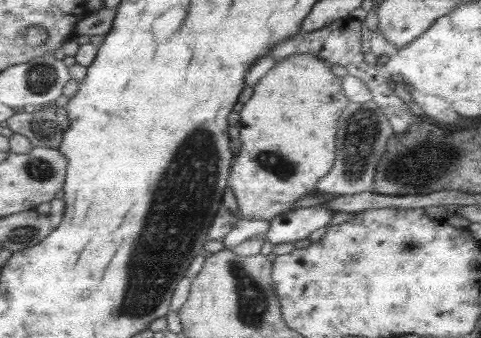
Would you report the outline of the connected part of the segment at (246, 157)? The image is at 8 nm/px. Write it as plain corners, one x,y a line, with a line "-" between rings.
293,55
289,58
285,58
277,62
267,73
260,77
257,84
253,87
253,92
247,101
242,103
241,109
239,110
238,125
234,134
239,139
239,149
237,153
234,153
232,164
226,179
227,186
233,193
236,199
235,214
241,219
261,219
263,221
271,221
276,215
285,213
291,210
293,203
300,197
305,195
313,194
317,182
329,171
329,168
333,165
334,157
336,154
335,147
335,134
337,118
343,111
343,108
347,105
347,98
343,95
340,78
337,77
329,67
327,67
321,60
313,58
311,55

